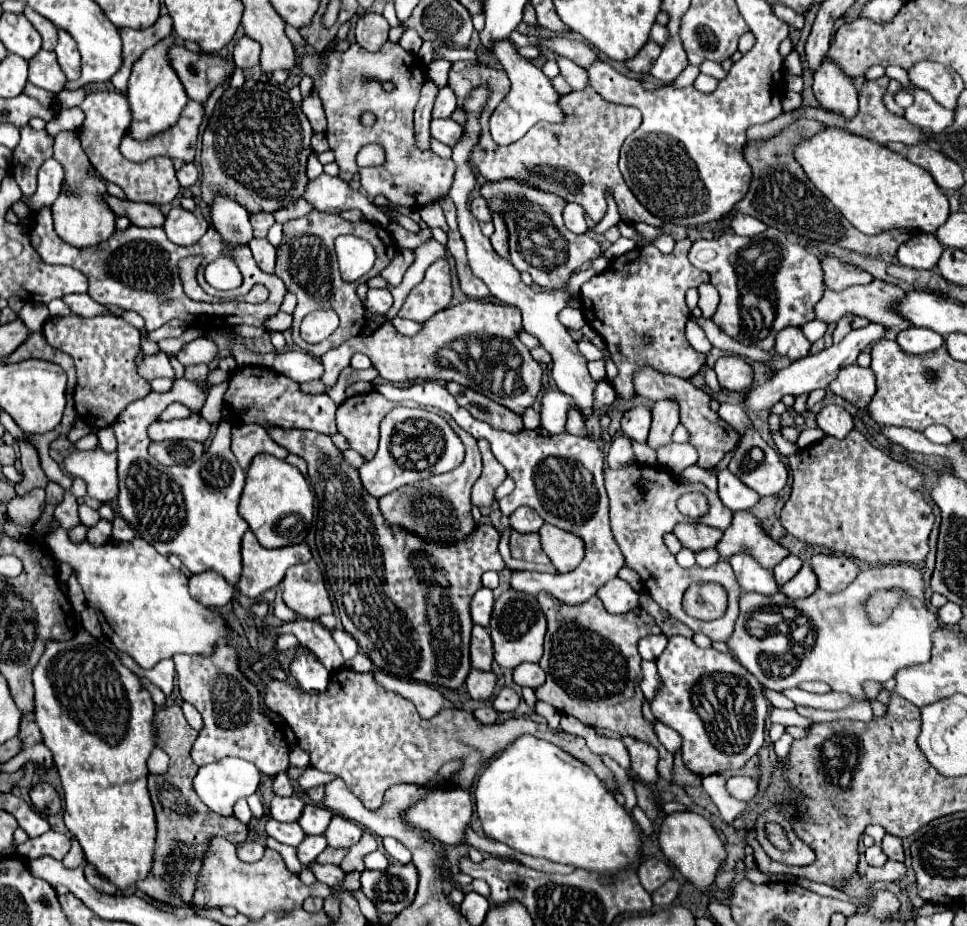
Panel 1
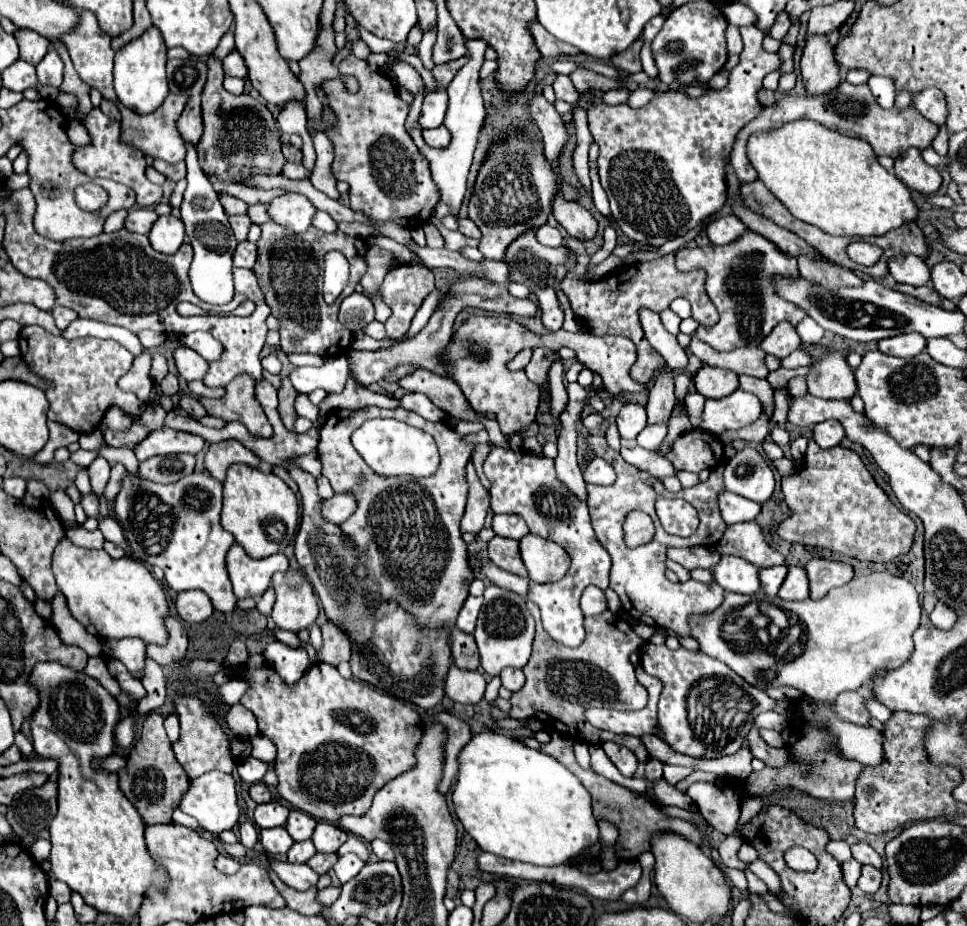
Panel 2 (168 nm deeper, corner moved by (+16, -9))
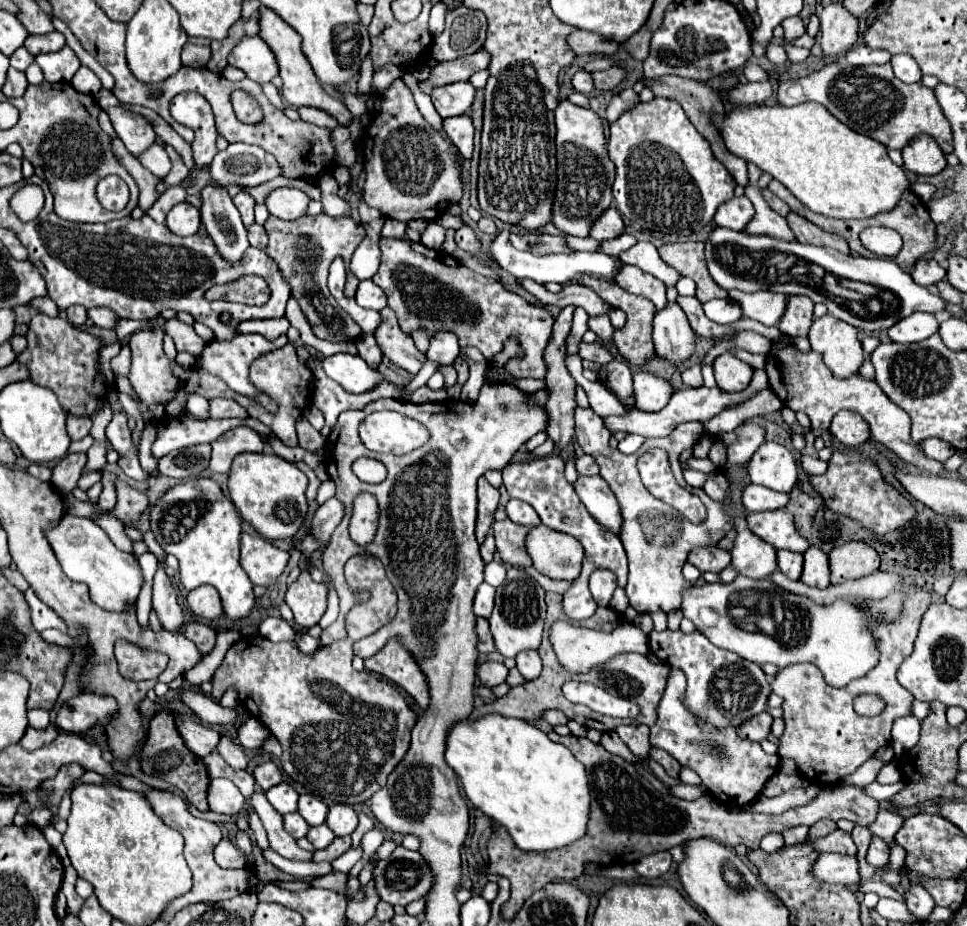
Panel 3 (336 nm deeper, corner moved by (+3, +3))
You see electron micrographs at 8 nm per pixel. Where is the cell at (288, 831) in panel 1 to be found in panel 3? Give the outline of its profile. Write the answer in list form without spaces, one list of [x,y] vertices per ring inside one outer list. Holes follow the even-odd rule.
[[[287,813],[287,815],[283,815],[283,823],[285,823],[285,831],[291,837],[295,837],[295,839],[305,837],[307,831],[309,831],[309,825],[305,823],[305,819],[299,813]]]

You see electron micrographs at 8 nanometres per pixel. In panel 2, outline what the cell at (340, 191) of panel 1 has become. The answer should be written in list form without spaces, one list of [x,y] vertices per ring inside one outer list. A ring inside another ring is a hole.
[[[284,193],[280,197],[274,197],[268,205],[268,217],[294,233],[302,233],[304,229],[308,229],[314,213],[316,207],[298,193]]]

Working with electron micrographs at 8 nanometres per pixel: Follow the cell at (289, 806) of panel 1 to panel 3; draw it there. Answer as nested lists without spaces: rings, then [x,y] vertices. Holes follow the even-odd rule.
[[[279,783],[279,785],[271,787],[265,795],[267,795],[269,803],[275,807],[275,811],[279,811],[281,815],[297,811],[297,797],[299,795],[289,783]]]

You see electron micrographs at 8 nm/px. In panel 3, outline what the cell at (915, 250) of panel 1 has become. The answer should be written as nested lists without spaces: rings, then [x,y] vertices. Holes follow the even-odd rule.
[[[919,259],[911,271],[911,277],[915,283],[927,287],[941,281],[945,277],[945,269],[935,259]]]

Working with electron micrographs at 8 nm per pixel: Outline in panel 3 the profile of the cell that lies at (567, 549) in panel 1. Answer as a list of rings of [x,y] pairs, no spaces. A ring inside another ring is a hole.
[[[537,525],[527,535],[527,551],[533,567],[551,579],[575,579],[581,571],[583,549],[567,533]]]

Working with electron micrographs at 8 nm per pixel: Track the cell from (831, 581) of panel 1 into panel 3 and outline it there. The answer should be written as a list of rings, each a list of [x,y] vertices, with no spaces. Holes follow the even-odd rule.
[[[845,543],[831,549],[831,585],[845,583],[849,579],[861,579],[879,569],[879,555],[865,543]]]

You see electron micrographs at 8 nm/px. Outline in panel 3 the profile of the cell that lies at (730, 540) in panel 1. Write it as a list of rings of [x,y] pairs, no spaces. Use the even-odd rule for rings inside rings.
[[[785,509],[749,513],[747,527],[751,533],[755,533],[759,539],[767,541],[775,549],[805,553],[809,547],[809,543],[795,531],[793,515],[789,515]]]

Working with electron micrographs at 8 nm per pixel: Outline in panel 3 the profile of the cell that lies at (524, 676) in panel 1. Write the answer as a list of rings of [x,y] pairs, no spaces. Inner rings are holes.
[[[521,651],[517,657],[517,669],[525,679],[537,679],[541,673],[541,657],[537,651]]]

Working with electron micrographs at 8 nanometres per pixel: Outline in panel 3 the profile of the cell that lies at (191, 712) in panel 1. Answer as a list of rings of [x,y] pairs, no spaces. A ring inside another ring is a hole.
[[[179,713],[179,733],[185,741],[185,745],[199,757],[205,757],[207,753],[213,751],[213,747],[219,743],[219,733],[201,725],[199,721],[195,721],[193,717],[185,715],[185,713]]]

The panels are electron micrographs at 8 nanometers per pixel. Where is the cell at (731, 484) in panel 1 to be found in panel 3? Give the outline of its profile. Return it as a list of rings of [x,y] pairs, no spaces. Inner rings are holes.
[[[747,485],[743,489],[743,505],[747,511],[771,511],[781,509],[789,501],[789,495],[777,493],[773,489],[765,489],[761,485]]]

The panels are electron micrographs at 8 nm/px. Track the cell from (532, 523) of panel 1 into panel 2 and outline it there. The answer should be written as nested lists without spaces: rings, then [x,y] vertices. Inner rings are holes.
[[[504,513],[502,515],[494,515],[492,529],[494,529],[496,535],[510,537],[510,539],[522,539],[524,535],[530,533],[522,517],[518,517],[518,515],[504,515]]]

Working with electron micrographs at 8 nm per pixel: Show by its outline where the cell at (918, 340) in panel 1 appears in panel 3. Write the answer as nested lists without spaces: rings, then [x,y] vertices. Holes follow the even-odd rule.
[[[913,313],[889,329],[889,337],[895,343],[919,343],[937,333],[939,323],[935,315]]]

